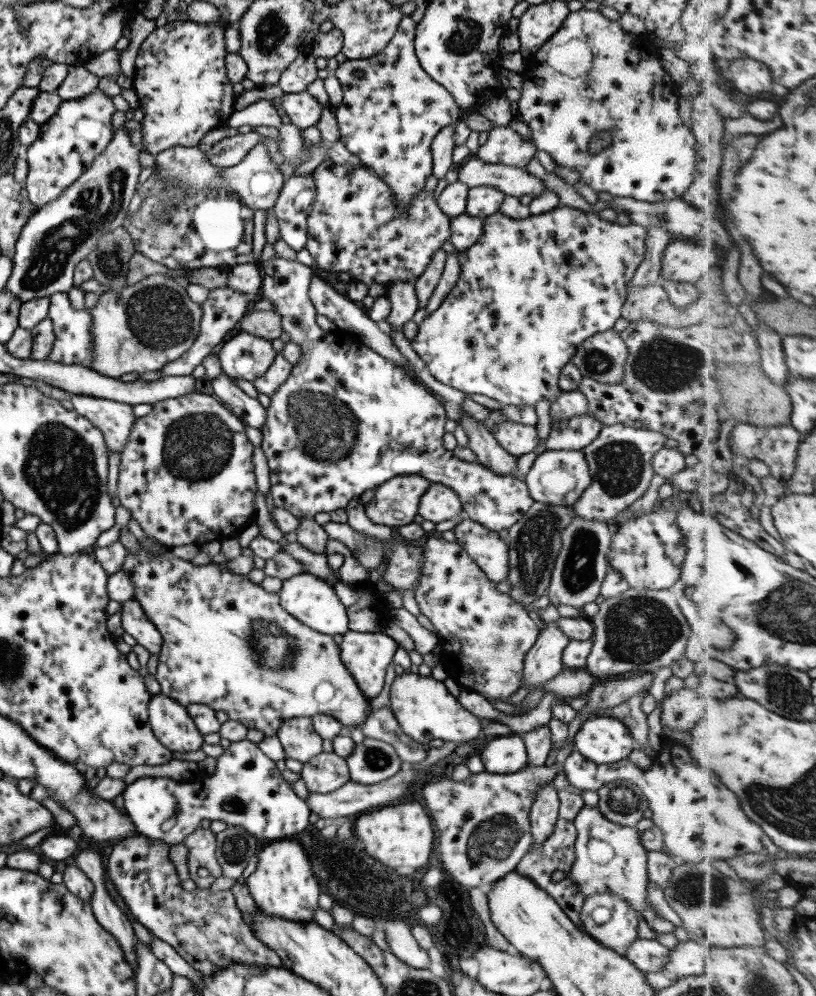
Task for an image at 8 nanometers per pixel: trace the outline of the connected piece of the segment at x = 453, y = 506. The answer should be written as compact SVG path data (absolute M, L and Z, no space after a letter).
M428 483L427 489L419 499L416 511L423 520L435 524L462 516L458 496L450 488L439 483Z

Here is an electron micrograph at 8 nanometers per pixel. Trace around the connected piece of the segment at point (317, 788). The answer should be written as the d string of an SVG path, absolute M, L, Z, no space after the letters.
M321 752L318 756L311 758L307 763L302 763L299 778L305 783L308 792L317 794L328 794L349 781L348 769L343 758L336 756L333 752Z

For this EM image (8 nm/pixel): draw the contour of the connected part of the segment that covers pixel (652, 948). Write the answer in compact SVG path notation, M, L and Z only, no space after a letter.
M637 938L623 949L623 956L635 965L637 970L645 974L645 972L661 970L669 960L670 949L665 948L655 939Z

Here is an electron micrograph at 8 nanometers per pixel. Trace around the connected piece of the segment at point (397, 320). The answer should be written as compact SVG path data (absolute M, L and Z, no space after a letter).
M411 283L392 284L383 296L390 300L390 312L381 326L387 332L394 327L402 330L403 323L411 320L418 309L418 301Z

